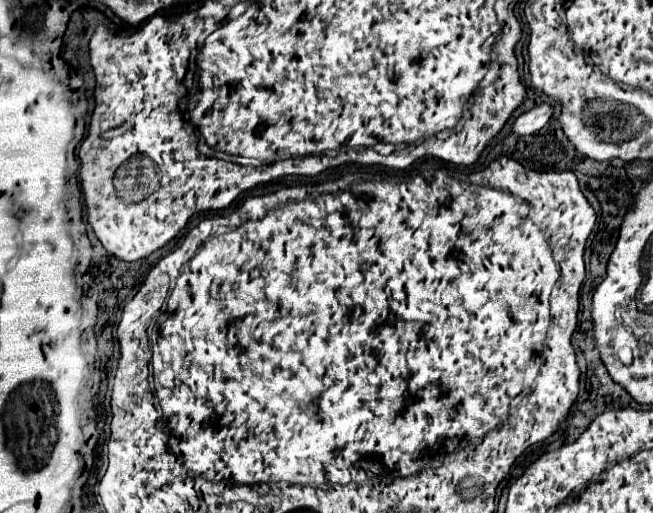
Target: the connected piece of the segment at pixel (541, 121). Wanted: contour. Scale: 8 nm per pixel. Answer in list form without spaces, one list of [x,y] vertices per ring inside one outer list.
[[[547,103],[539,105],[539,107],[533,107],[533,109],[525,111],[521,117],[515,119],[513,133],[517,133],[517,135],[533,135],[533,133],[537,133],[539,129],[543,129],[549,123],[551,115],[553,115],[553,107],[547,105]]]

